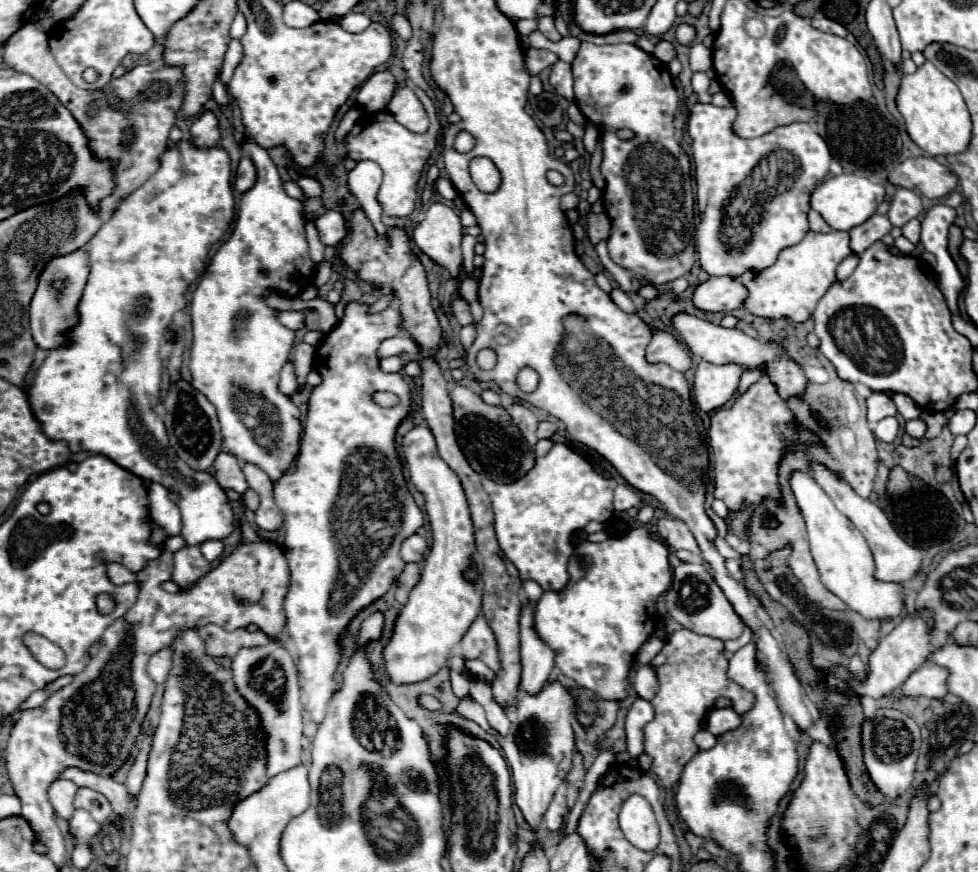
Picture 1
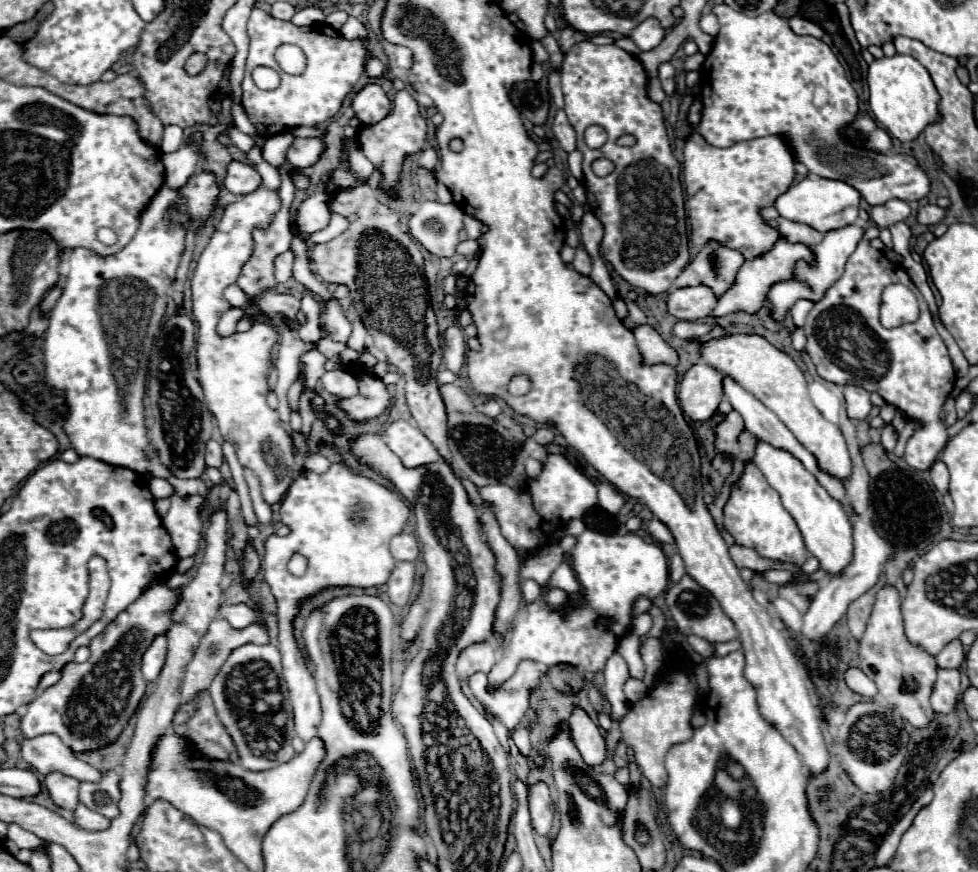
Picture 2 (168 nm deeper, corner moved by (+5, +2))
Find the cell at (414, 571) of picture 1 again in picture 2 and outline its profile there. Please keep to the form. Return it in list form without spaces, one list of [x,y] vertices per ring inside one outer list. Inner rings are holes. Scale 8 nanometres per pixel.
[[[396,562],[396,568],[386,584],[388,598],[396,606],[406,606],[410,600],[410,592],[414,586],[414,564],[412,562]]]

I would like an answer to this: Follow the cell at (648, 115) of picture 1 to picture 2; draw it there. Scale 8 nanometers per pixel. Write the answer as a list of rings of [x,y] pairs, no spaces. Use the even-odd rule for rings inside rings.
[[[580,42],[574,44],[572,50],[564,56],[564,62],[560,66],[562,76],[562,92],[564,92],[564,112],[568,116],[568,122],[576,130],[576,148],[584,154],[582,170],[584,170],[584,182],[586,182],[586,194],[588,194],[588,206],[598,216],[598,220],[604,226],[604,238],[602,238],[602,256],[614,266],[614,270],[632,286],[646,290],[648,294],[664,294],[672,290],[672,284],[676,276],[684,270],[688,264],[688,246],[686,246],[686,214],[684,214],[684,196],[680,186],[680,164],[674,158],[670,150],[670,142],[666,136],[666,126],[662,118],[660,104],[648,100],[646,96],[646,72],[642,64],[624,52],[622,48],[610,44],[610,46],[596,46],[592,42]],[[592,124],[604,126],[608,132],[608,140],[602,148],[590,150],[584,142],[584,130]],[[632,134],[636,138],[636,144],[630,148],[622,148],[616,144],[618,136]],[[598,158],[608,158],[614,162],[614,172],[598,178],[594,176],[590,164]]]

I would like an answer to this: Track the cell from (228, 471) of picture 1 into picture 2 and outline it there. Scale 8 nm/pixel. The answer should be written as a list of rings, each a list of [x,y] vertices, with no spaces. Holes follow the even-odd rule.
[[[216,440],[206,442],[206,464],[214,466],[214,468],[220,468],[220,464],[222,464],[222,448]]]

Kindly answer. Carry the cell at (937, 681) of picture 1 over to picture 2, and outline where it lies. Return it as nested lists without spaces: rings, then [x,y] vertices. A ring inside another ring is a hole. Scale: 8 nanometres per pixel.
[[[938,668],[938,680],[936,680],[936,688],[932,692],[930,704],[934,708],[934,712],[938,714],[950,714],[956,708],[958,696],[962,694],[962,686],[960,686],[960,672],[958,670],[940,670]]]

